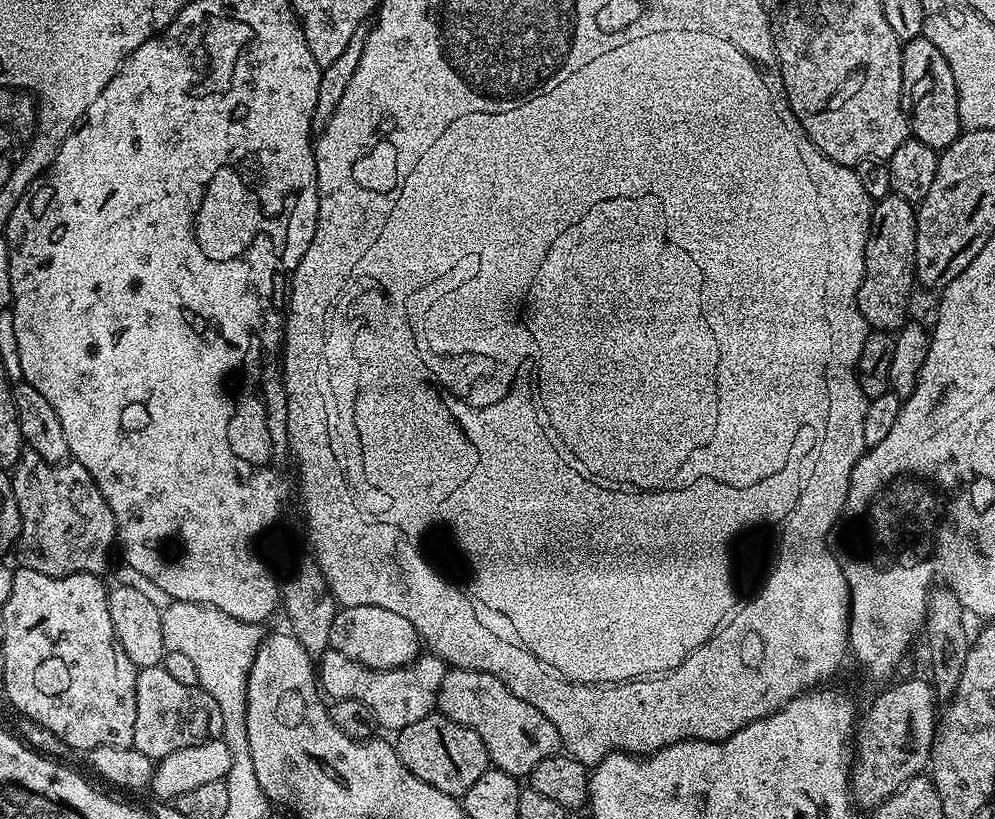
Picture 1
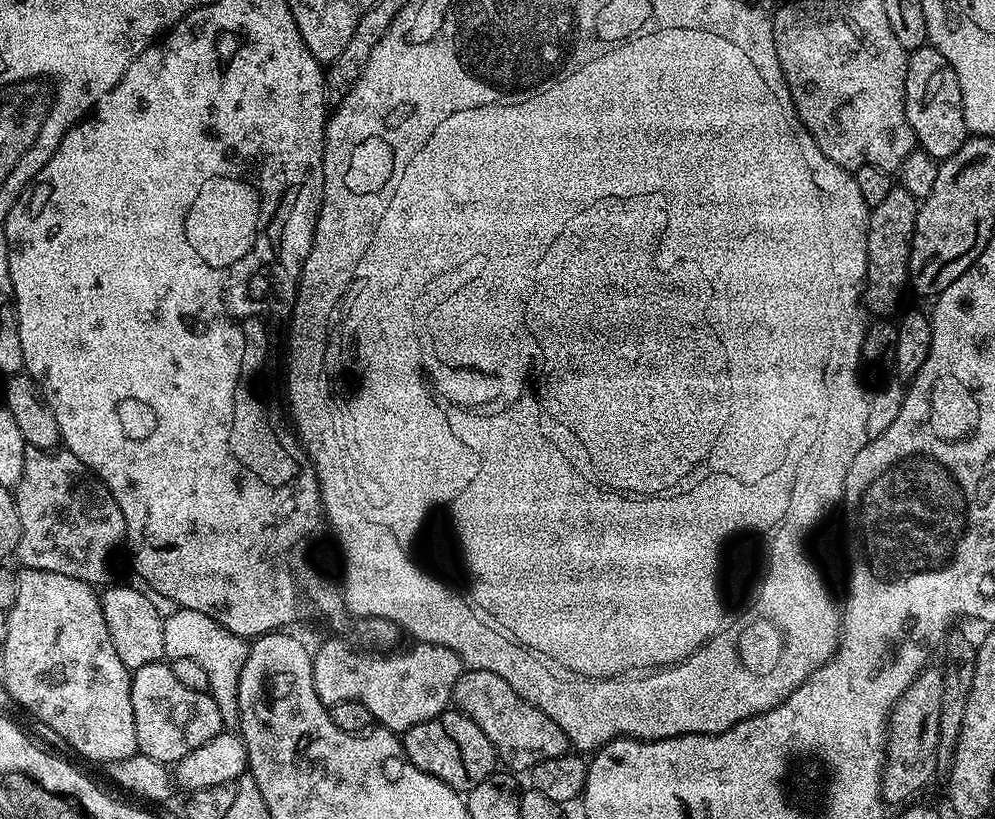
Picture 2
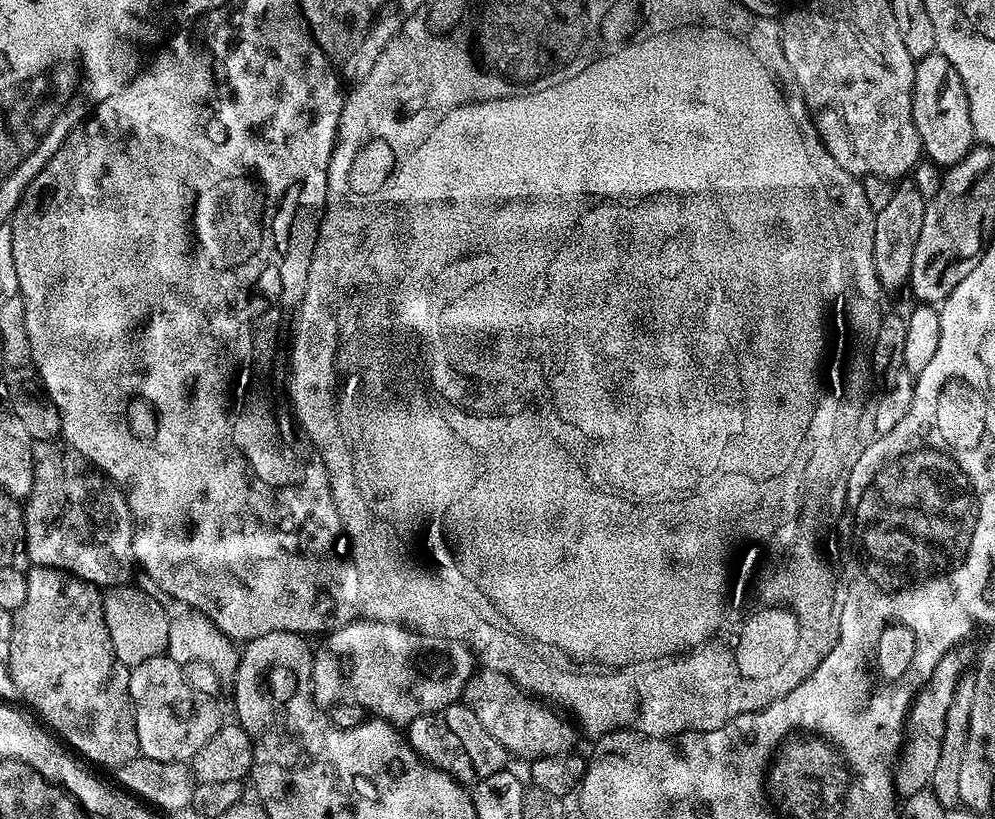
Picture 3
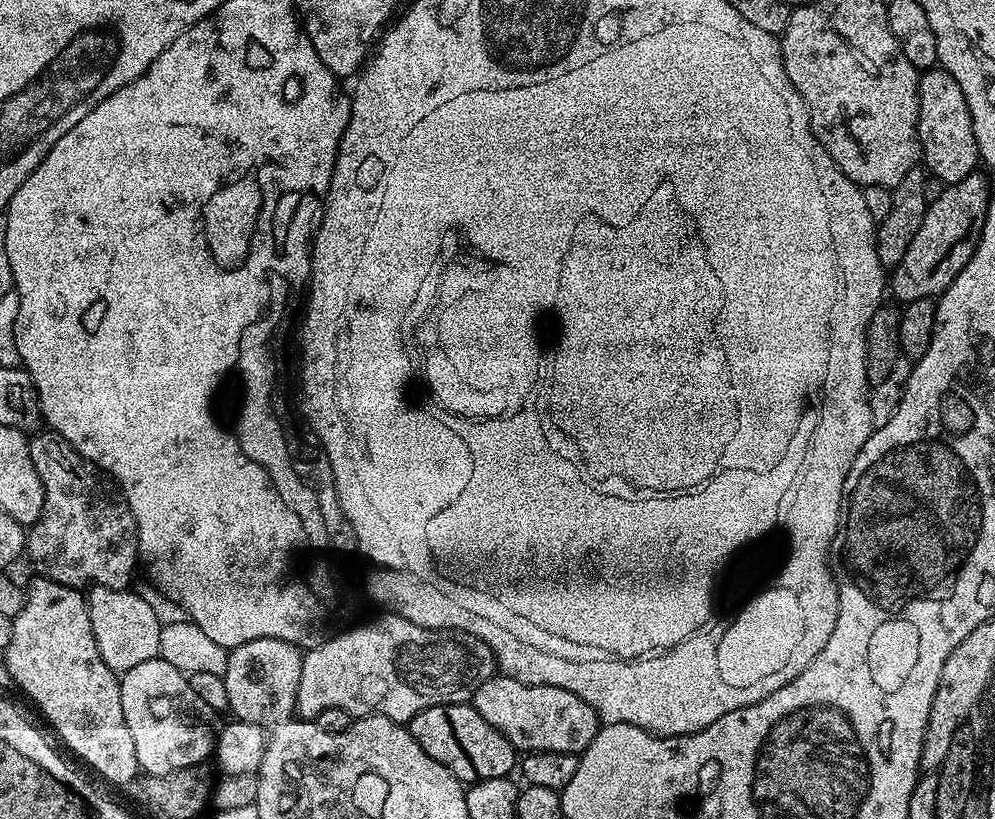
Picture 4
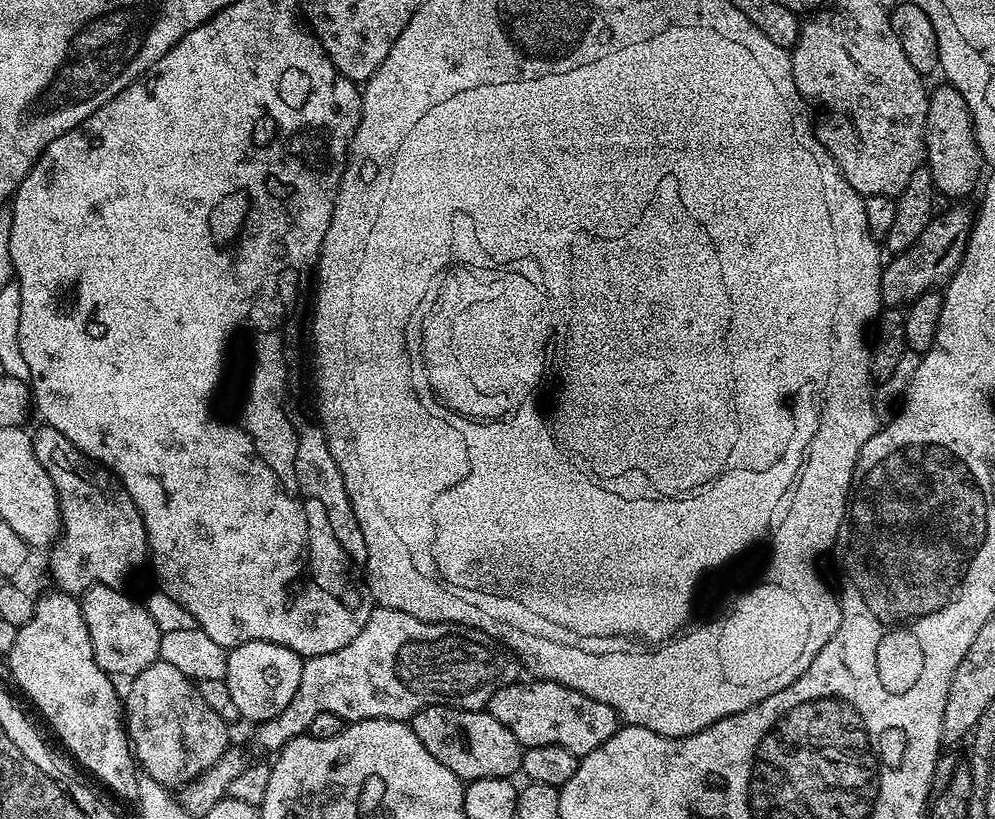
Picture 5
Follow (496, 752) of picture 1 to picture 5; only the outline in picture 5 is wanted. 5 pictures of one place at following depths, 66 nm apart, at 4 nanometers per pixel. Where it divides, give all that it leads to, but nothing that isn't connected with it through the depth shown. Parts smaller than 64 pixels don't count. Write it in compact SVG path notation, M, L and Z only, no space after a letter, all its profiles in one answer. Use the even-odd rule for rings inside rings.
M533 679L532 684L509 682L493 694L487 711L524 748L534 746L566 746L575 756L582 757L598 750L616 733L618 717L606 702L598 702L578 690L570 690L549 680Z

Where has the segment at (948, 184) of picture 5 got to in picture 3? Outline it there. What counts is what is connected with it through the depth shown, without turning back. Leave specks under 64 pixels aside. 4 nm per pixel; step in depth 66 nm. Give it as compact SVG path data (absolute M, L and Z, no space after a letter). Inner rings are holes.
M931 52L926 58L916 61L912 109L923 155L933 164L947 170L962 162L972 151L976 135L970 122L970 102L962 78L958 78L958 70L946 62L941 52Z

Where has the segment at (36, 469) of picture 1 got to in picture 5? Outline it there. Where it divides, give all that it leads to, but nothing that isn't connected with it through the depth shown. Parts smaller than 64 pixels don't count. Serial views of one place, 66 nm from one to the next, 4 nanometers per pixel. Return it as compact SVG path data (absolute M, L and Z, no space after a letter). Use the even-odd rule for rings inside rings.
M46 423L31 433L34 458L42 462L42 470L50 474L58 494L61 530L51 545L48 568L56 579L55 587L69 594L89 592L96 584L127 589L132 576L149 563L148 535L138 506L120 485L112 469L91 460L62 430Z

